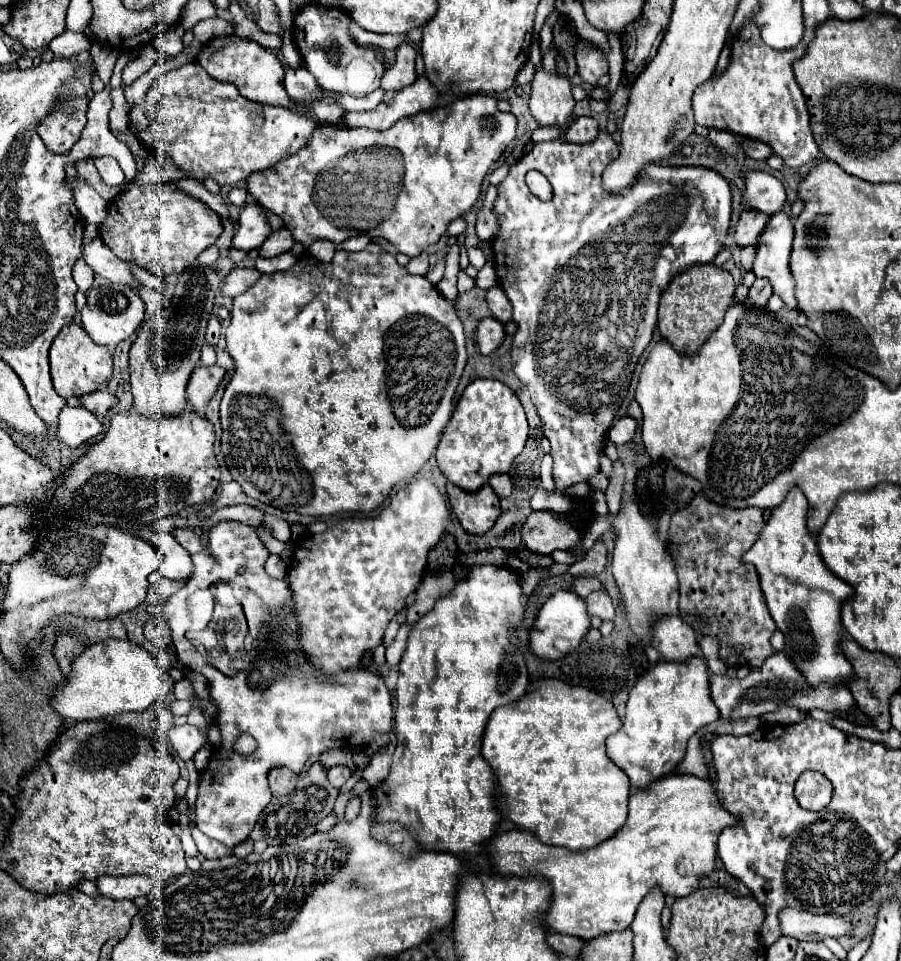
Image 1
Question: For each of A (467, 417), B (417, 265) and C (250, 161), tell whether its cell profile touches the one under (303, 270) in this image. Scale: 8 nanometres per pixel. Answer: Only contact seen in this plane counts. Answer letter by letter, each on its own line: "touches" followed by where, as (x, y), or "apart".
A: touches (441, 431)
B: touches (413, 273)
C: apart

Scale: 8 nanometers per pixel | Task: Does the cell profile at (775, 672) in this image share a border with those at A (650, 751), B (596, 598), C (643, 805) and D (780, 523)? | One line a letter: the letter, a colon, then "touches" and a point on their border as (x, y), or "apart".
A: touches (711, 697)
B: apart
C: apart
D: touches (804, 676)

